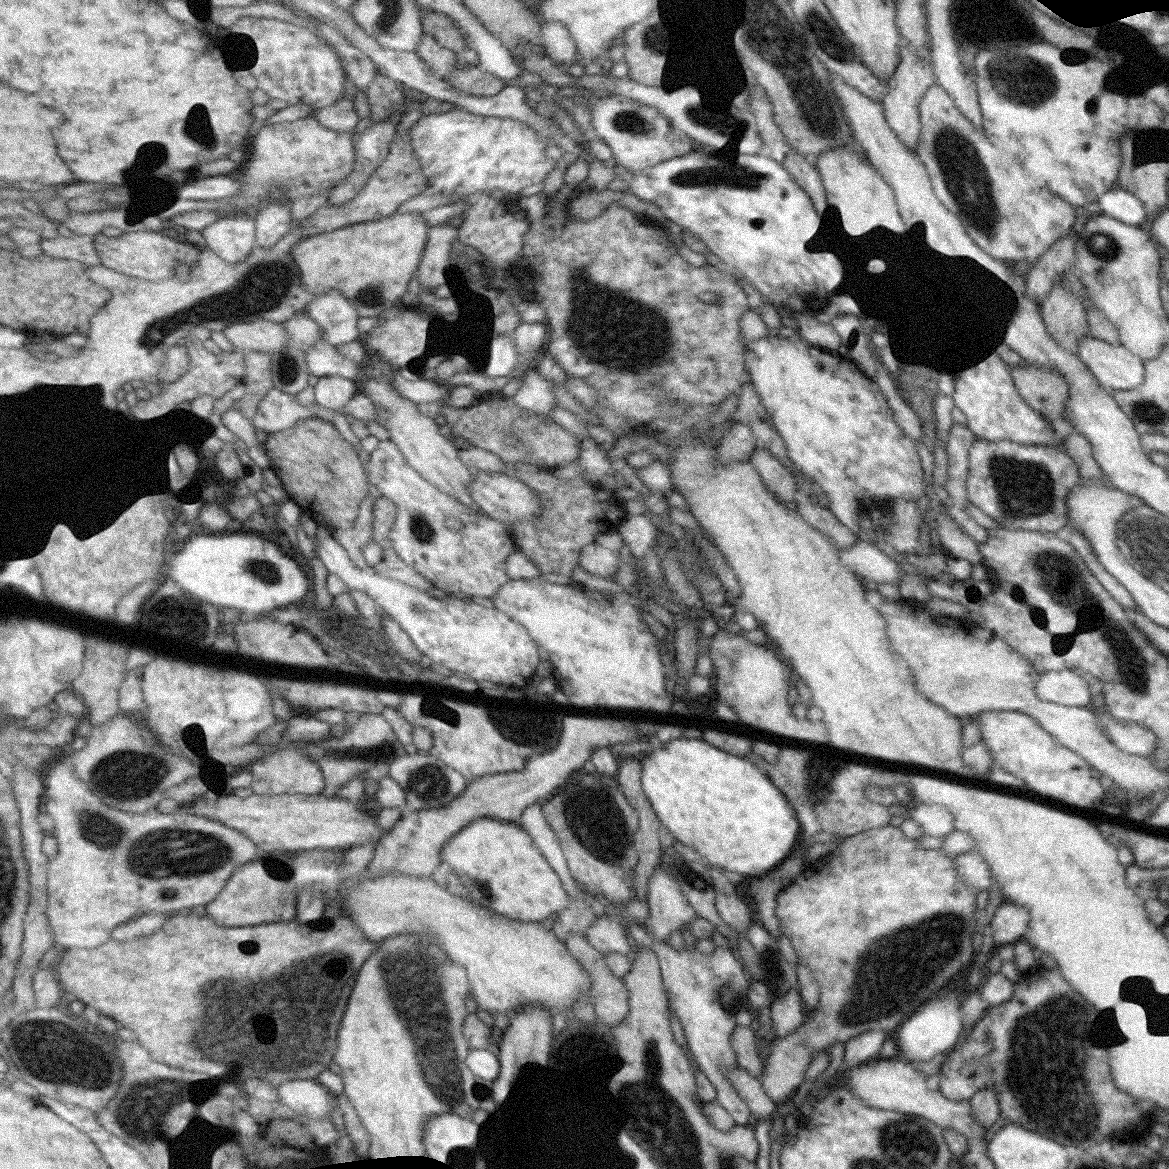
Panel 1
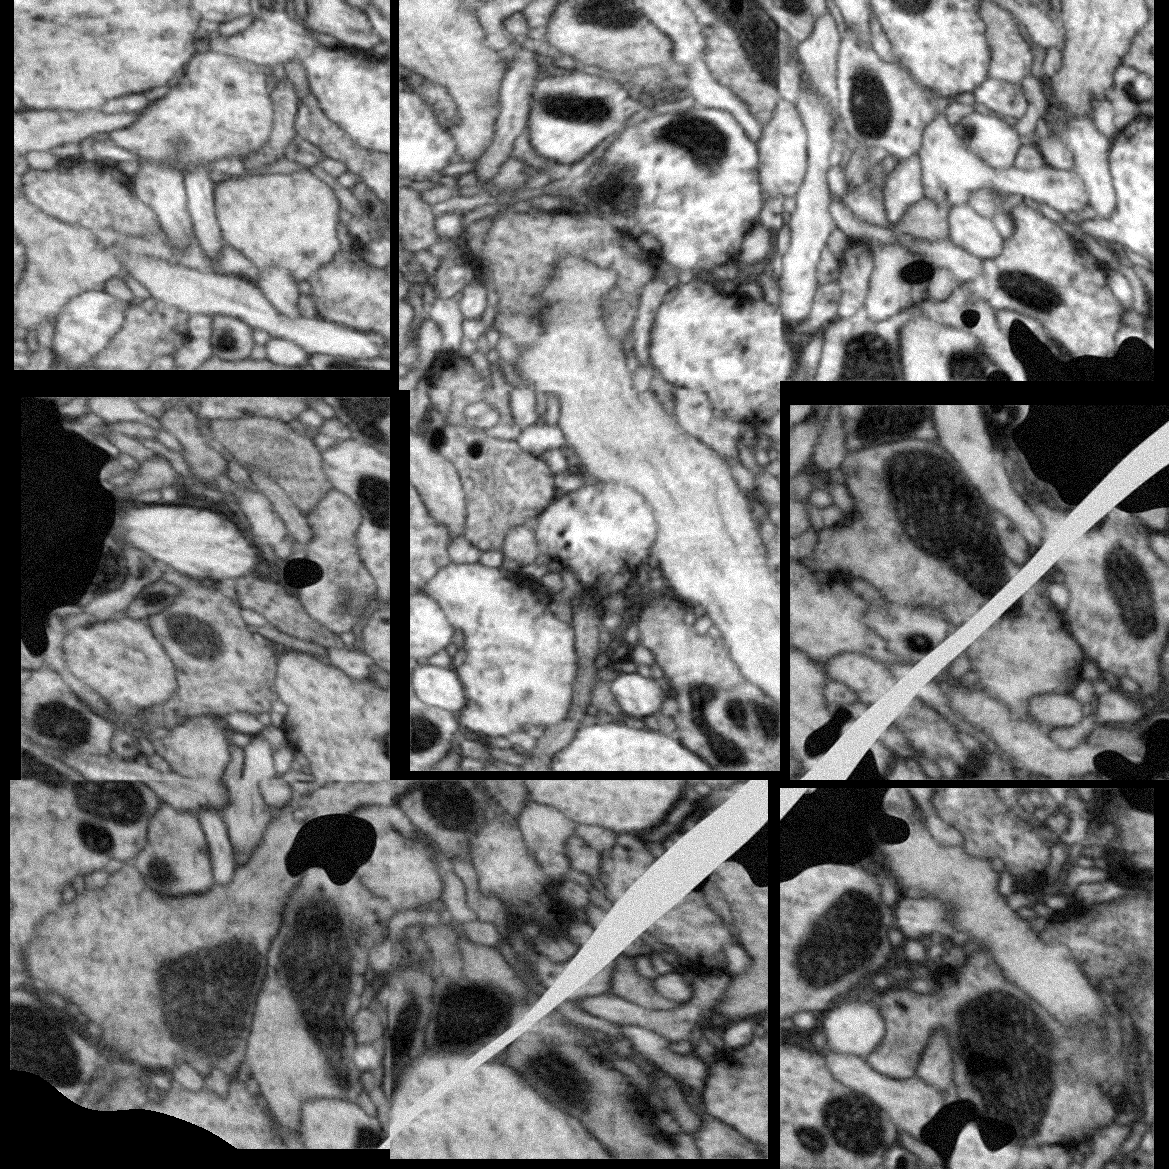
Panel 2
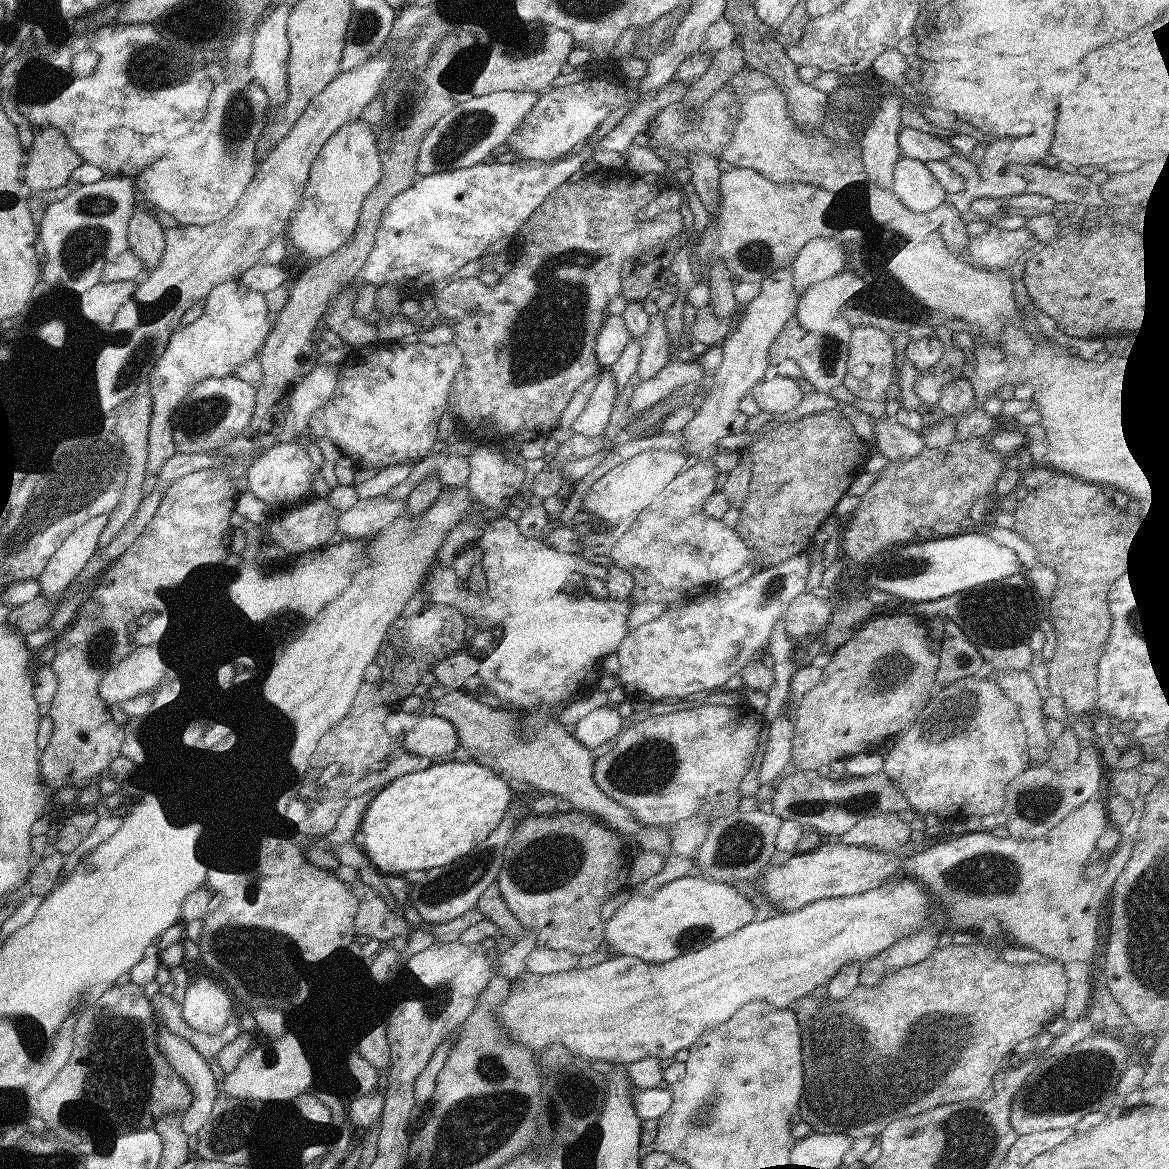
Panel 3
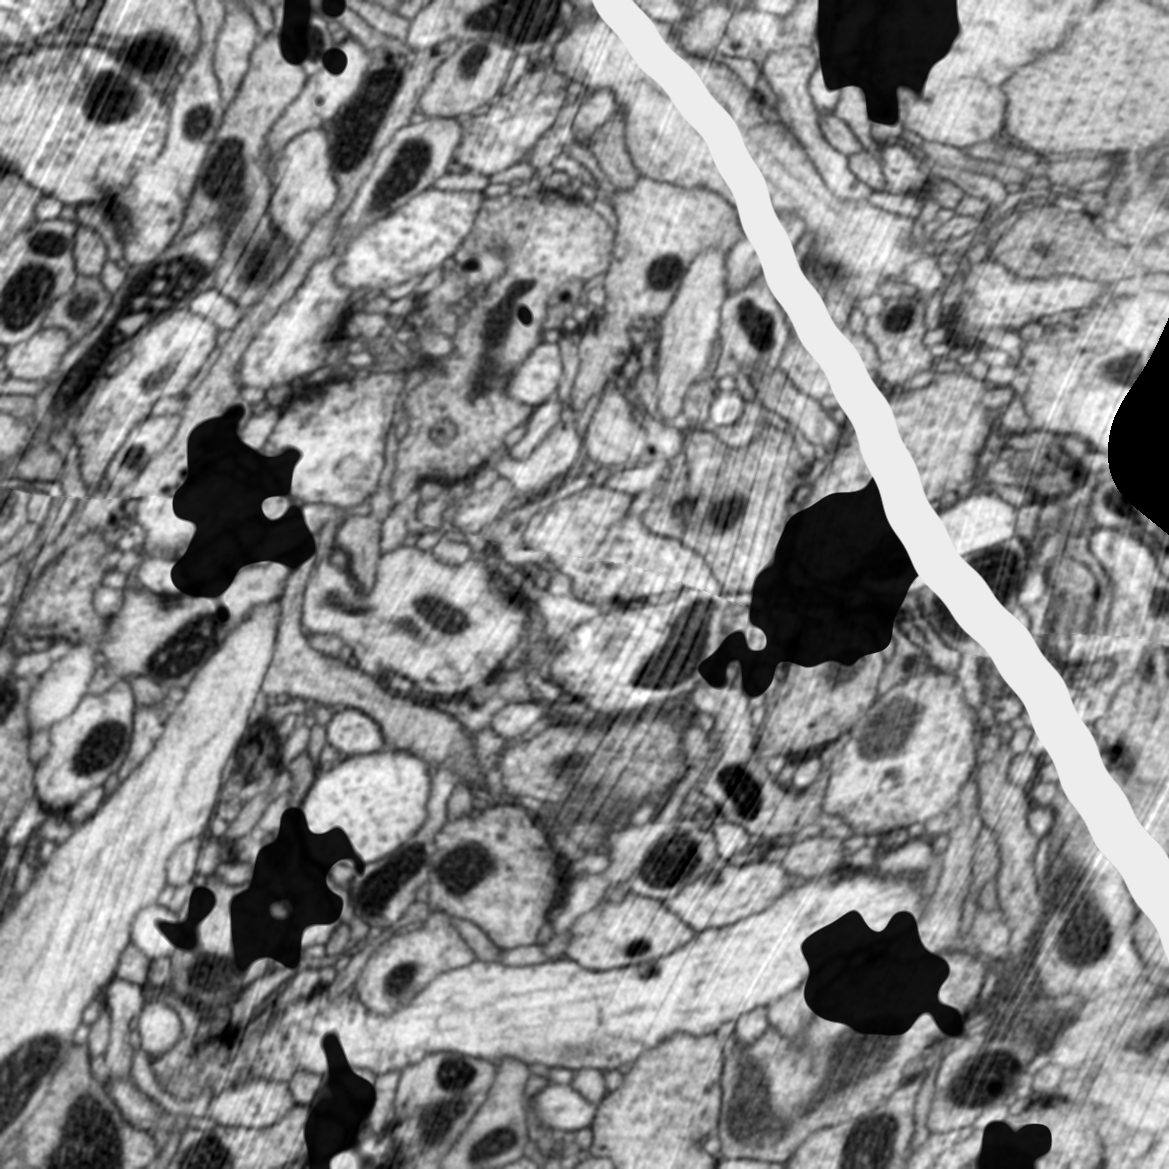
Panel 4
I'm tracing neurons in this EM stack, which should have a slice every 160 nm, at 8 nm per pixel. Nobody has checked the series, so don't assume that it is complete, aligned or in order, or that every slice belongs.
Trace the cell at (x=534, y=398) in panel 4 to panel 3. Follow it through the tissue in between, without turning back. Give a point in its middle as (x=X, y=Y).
(x=611, y=336)

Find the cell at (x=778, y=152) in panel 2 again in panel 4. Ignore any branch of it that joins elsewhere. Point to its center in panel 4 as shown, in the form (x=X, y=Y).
(x=302, y=190)

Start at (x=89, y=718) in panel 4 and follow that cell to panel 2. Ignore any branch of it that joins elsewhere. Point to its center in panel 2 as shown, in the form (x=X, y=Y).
(x=930, y=736)

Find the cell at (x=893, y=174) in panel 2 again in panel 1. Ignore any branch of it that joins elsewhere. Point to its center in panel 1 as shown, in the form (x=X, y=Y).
(x=1040, y=280)

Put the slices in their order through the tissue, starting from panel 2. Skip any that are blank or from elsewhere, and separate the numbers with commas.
2, 1, 3, 4

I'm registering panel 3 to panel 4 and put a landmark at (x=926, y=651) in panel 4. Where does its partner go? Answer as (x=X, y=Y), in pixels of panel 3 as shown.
(x=991, y=661)

